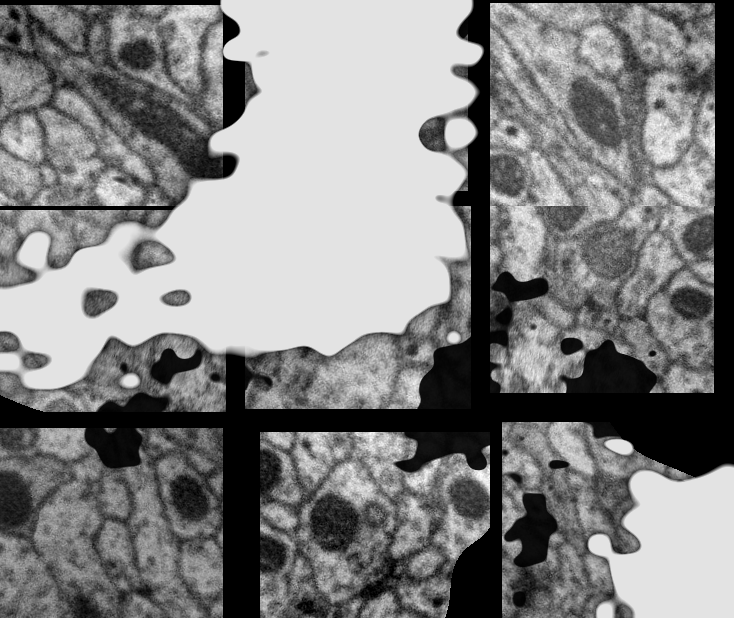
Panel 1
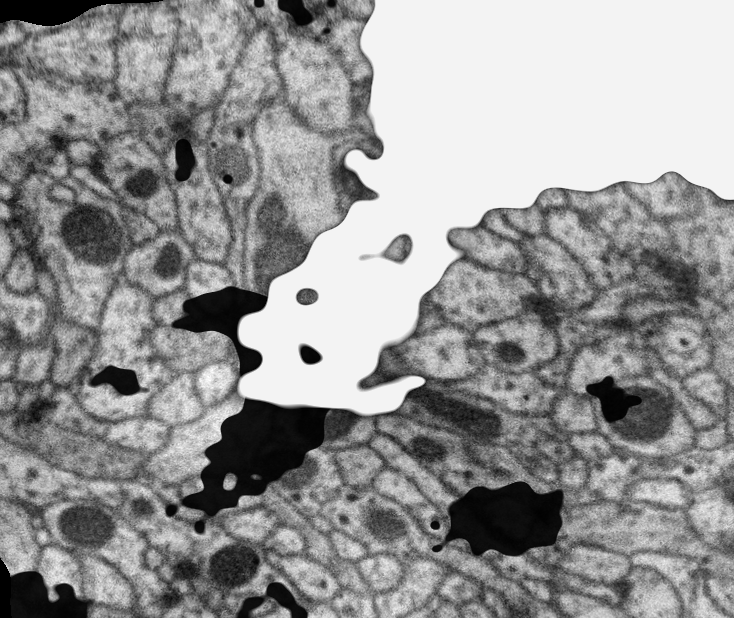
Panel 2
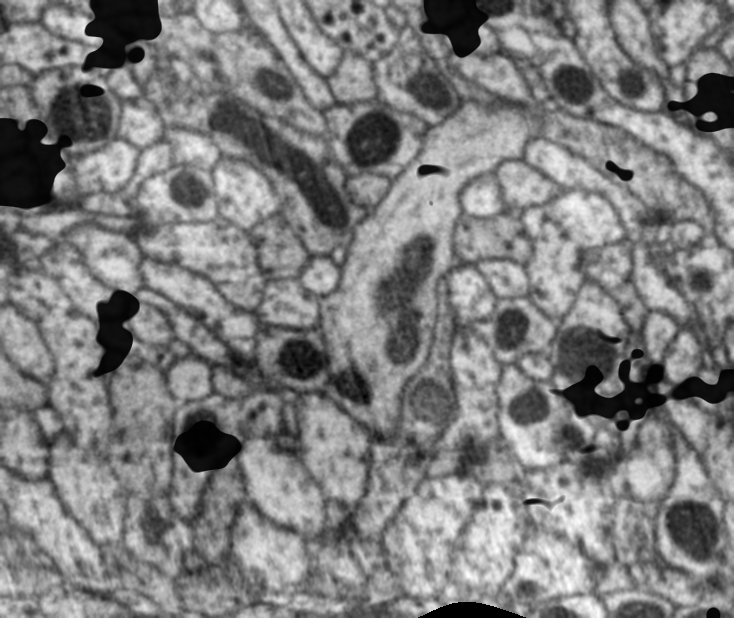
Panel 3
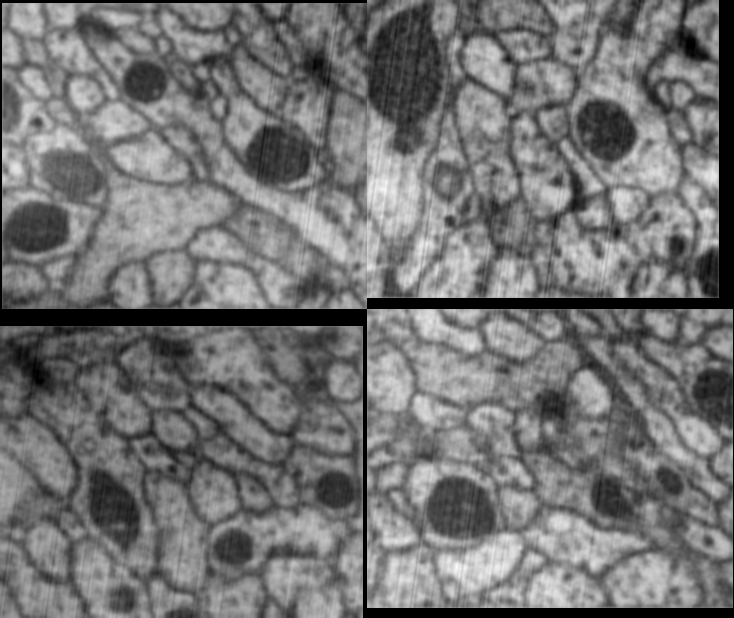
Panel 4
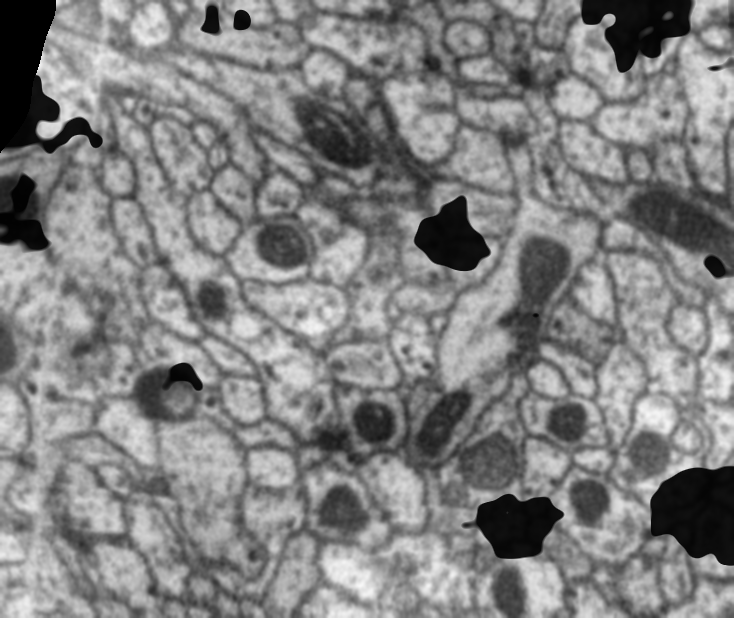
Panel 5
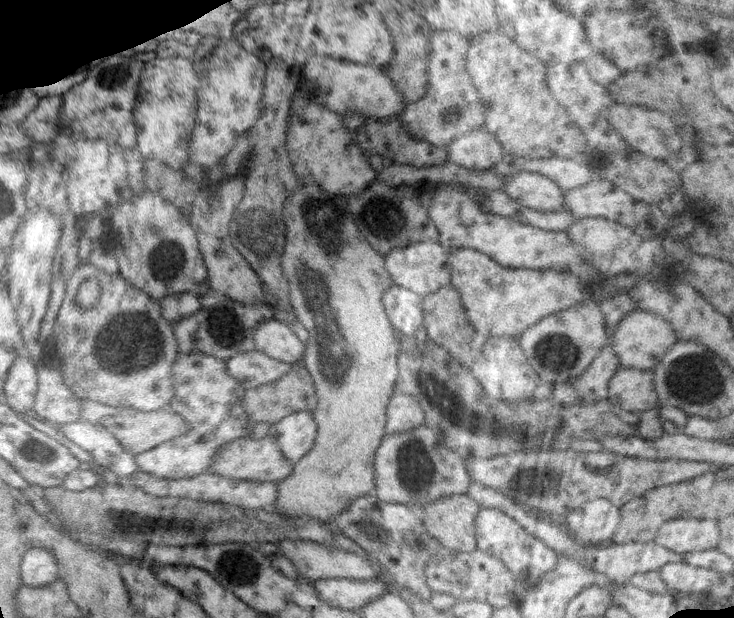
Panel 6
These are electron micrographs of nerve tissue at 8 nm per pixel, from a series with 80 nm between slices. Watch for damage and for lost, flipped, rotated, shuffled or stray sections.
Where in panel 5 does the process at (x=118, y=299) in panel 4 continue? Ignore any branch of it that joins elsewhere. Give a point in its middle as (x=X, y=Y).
(x=595, y=290)

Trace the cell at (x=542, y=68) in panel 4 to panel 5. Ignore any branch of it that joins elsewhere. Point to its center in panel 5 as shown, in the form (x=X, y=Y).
(x=576, y=422)

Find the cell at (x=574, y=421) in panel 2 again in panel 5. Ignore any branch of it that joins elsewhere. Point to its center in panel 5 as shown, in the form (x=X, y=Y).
(x=236, y=191)

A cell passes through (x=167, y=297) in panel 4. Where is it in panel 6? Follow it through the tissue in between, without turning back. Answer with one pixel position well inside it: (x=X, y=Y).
(x=245, y=458)

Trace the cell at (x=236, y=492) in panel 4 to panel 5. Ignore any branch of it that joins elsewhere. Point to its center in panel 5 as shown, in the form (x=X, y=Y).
(x=267, y=467)

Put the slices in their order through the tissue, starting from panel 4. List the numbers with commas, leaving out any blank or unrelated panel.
4, 2, 3, 6, 1, 5

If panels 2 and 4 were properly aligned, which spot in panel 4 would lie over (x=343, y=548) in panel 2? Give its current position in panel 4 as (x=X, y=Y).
(x=32, y=79)

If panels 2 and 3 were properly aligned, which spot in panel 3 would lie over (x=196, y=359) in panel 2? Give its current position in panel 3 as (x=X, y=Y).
(x=495, y=226)

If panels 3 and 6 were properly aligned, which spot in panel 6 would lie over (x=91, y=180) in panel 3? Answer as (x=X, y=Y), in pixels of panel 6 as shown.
(x=653, y=317)

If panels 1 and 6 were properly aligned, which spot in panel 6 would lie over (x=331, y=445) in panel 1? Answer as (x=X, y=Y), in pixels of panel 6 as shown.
(x=202, y=394)

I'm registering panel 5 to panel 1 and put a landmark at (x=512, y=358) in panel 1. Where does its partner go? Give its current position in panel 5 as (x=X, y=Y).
(x=427, y=594)

